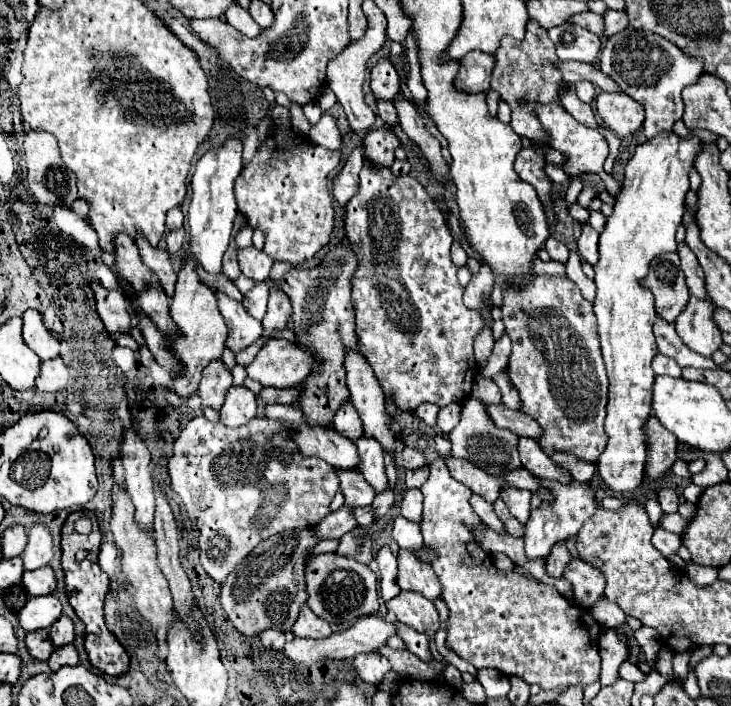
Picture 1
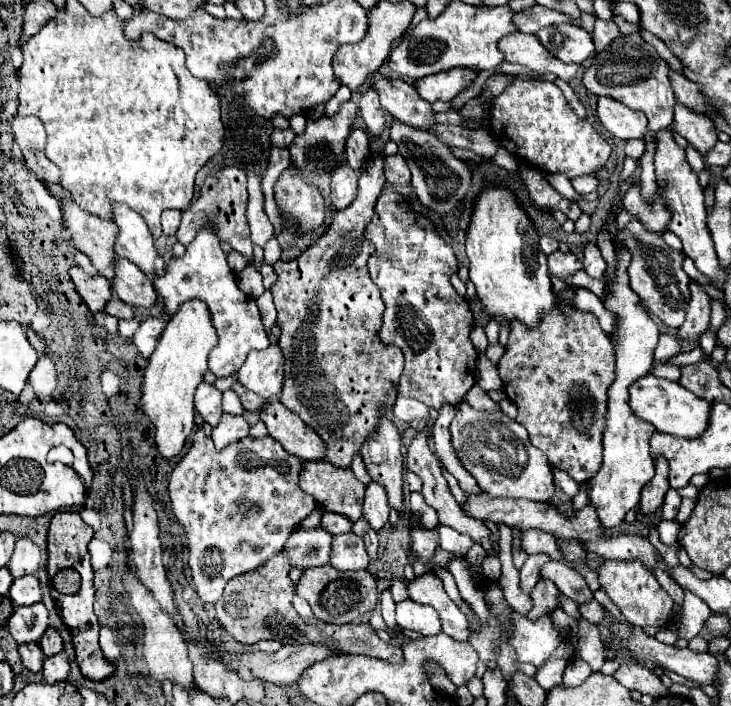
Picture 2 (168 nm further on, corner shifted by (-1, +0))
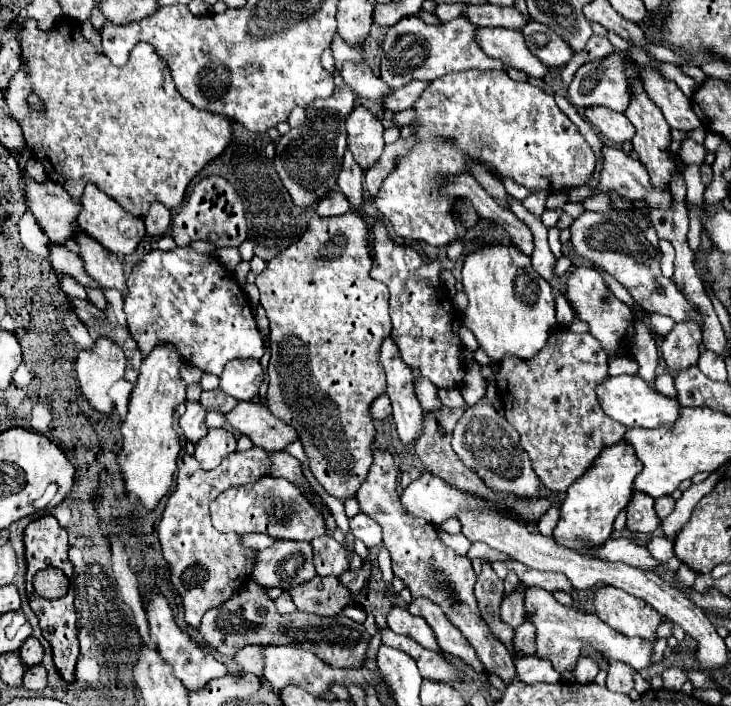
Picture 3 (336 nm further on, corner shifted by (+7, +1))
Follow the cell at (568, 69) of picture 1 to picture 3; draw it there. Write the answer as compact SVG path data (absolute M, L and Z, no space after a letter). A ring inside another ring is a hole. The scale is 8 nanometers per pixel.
M480 28L478 44L488 56L500 58L506 68L522 70L530 78L544 78L548 72L548 68L542 66L542 62L538 62L538 58L534 58L534 54L528 50L520 30Z

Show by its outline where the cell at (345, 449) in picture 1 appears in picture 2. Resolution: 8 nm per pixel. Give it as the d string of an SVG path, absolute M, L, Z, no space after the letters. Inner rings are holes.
M266 401L266 407L260 411L260 421L266 425L268 435L282 443L284 451L300 457L302 461L324 459L324 443L322 439L298 419L290 409L282 407L280 401Z

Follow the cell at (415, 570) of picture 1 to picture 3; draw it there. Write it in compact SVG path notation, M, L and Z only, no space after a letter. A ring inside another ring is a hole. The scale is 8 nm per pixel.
M414 598L410 602L408 610L414 616L422 616L428 622L428 626L434 630L434 636L436 636L442 652L464 660L468 666L472 666L476 670L482 670L482 664L478 662L472 644L464 638L462 632L456 630L456 626L446 618L446 614L440 610L438 604L434 604L426 598Z

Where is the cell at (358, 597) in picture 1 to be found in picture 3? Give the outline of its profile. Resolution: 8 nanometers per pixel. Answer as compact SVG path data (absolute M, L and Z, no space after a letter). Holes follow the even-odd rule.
M314 576L288 592L300 612L318 616L336 616L354 600L354 594L338 580L338 576Z

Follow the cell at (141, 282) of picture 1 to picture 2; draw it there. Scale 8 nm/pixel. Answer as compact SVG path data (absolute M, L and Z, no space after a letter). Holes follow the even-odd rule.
M62 199L60 207L64 229L70 233L70 243L92 261L98 273L110 271L116 259L114 239L118 227L112 221L82 211L72 199Z

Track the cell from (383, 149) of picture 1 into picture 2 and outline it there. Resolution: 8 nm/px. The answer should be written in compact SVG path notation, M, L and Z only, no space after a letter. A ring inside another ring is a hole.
M376 153L360 173L358 197L354 203L336 211L328 231L296 259L274 263L278 281L270 291L278 311L278 325L282 329L278 345L284 353L284 387L280 403L298 413L300 419L320 435L326 443L326 461L334 463L334 467L352 465L362 443L374 435L374 427L378 427L384 409L392 409L396 401L394 383L398 383L402 375L404 357L400 347L386 345L378 339L378 327L382 327L386 305L368 273L368 259L374 253L374 245L364 237L364 229L374 213L374 203L384 185L384 157Z

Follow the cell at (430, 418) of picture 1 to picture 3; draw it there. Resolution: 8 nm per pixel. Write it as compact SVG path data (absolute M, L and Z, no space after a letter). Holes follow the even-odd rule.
M378 396L376 402L374 402L374 408L372 408L372 414L378 420L388 418L392 414L392 402L390 402L390 398L388 396Z

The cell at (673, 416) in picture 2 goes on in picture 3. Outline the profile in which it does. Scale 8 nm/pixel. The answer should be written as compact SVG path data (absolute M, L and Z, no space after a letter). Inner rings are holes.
M640 376L606 378L606 382L602 382L602 386L598 386L598 398L602 400L602 410L606 410L606 414L610 418L618 420L620 424L624 424L628 428L636 428L636 426L638 428L658 428L658 426L672 428L676 424L676 420L680 418L680 410L682 410L682 404L676 398L664 396L662 392L652 388Z

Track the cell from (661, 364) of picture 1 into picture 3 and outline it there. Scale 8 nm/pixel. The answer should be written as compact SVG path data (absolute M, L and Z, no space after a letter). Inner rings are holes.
M664 372L660 376L656 376L656 388L662 392L662 394L670 394L670 396L676 396L676 388L674 388L674 378L670 372Z

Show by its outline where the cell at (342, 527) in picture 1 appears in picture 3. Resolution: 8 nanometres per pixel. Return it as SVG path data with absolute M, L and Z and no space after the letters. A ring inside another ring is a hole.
M278 540L276 544L272 544L266 550L260 550L258 554L258 562L254 564L252 570L252 580L256 580L258 584L266 586L266 588L274 588L280 586L284 590L290 590L290 586L298 586L310 578L316 576L314 564L314 550L310 542L294 542L294 540Z

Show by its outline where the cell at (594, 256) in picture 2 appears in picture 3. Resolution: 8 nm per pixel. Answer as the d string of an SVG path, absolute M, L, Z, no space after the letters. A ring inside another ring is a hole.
M576 266L576 270L570 274L566 286L568 286L568 290L566 290L564 296L568 298L574 314L580 320L586 320L590 324L590 334L594 334L594 338L598 338L598 342L602 344L606 354L610 354L610 358L620 356L618 350L624 344L626 328L634 320L632 310L624 302L620 302L618 298L614 298L610 294L602 276L592 266Z

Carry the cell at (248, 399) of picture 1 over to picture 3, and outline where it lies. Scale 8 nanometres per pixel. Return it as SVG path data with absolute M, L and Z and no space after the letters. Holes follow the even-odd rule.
M210 428L208 434L196 444L194 456L198 456L198 462L204 470L216 468L222 458L236 450L236 438L232 432L224 428Z

